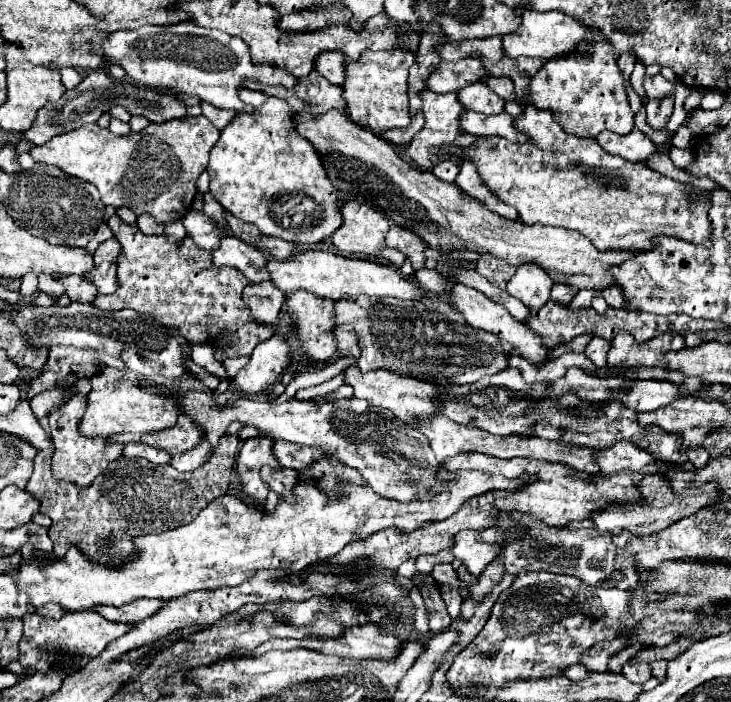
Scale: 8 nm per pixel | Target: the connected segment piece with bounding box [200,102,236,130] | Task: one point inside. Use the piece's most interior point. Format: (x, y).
(219, 118)

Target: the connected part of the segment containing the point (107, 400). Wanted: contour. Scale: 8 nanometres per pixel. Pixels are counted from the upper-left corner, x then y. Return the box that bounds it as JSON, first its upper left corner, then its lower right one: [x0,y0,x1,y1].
[78,364,180,438]

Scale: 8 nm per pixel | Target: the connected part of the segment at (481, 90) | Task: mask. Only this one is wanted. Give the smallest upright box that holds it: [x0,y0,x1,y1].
[456,82,504,114]

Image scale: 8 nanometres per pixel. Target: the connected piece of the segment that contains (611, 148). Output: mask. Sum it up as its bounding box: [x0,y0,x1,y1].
[594,126,656,162]

